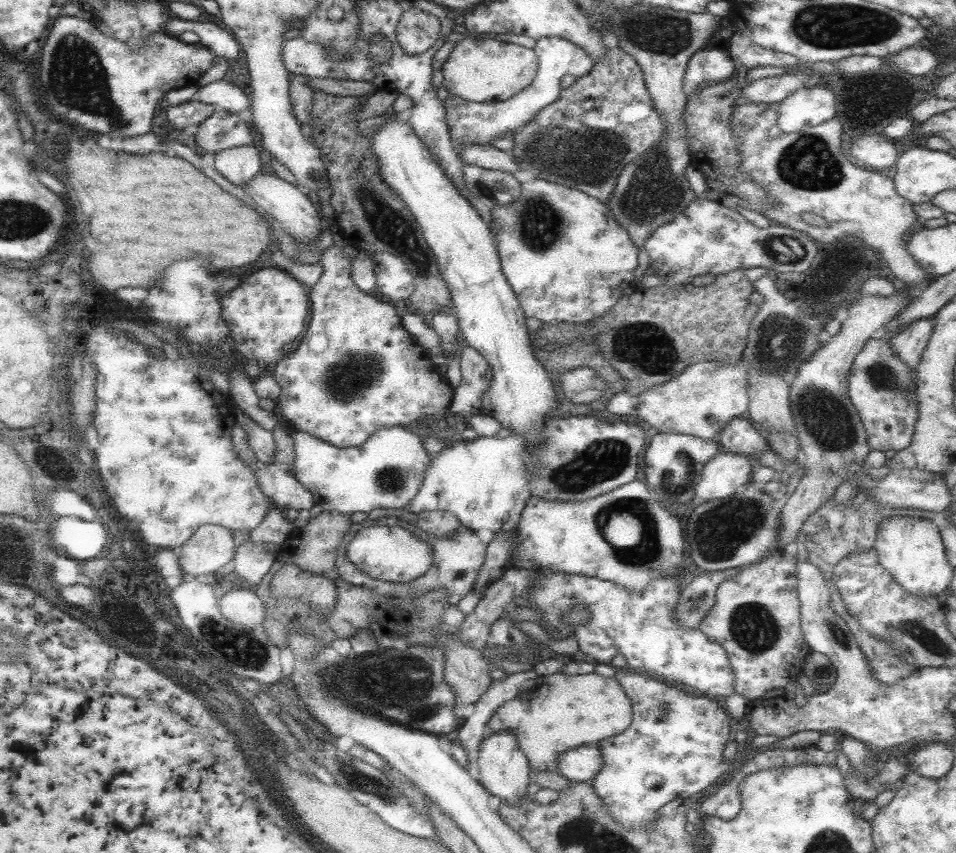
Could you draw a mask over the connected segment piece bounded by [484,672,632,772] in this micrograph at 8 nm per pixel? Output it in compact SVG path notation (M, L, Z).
M560 672L537 677L535 690L525 692L525 694L519 693L511 700L501 703L485 723L484 738L495 734L495 730L509 732L513 734L520 752L526 756L530 768L553 772L556 771L557 758L563 752L619 734L629 726L631 718L630 698L627 698L614 677L603 677L594 672L567 676Z

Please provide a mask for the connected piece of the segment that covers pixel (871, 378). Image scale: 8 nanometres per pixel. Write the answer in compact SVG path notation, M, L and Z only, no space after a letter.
M877 337L867 340L854 356L846 394L861 420L870 450L878 450L881 454L887 450L903 450L911 441L918 414L916 402L910 400L907 393L914 390L911 372L891 351L890 342Z

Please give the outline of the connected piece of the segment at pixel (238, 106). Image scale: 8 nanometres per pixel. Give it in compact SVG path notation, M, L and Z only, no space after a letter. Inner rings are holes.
M217 80L203 86L197 86L197 92L193 97L205 104L212 104L222 108L231 114L238 115L243 110L249 109L249 97L247 97L237 86Z

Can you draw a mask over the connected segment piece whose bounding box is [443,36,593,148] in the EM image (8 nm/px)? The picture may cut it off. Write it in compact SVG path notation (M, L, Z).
M549 36L538 38L532 47L537 58L537 70L533 80L517 94L507 100L494 103L478 103L475 101L464 101L453 95L447 95L443 101L445 119L449 137L453 145L457 147L486 146L493 138L511 137L513 132L529 122L543 106L555 102L559 96L559 80L565 74L575 78L587 74L593 66L593 60L575 44L571 44L565 38Z

